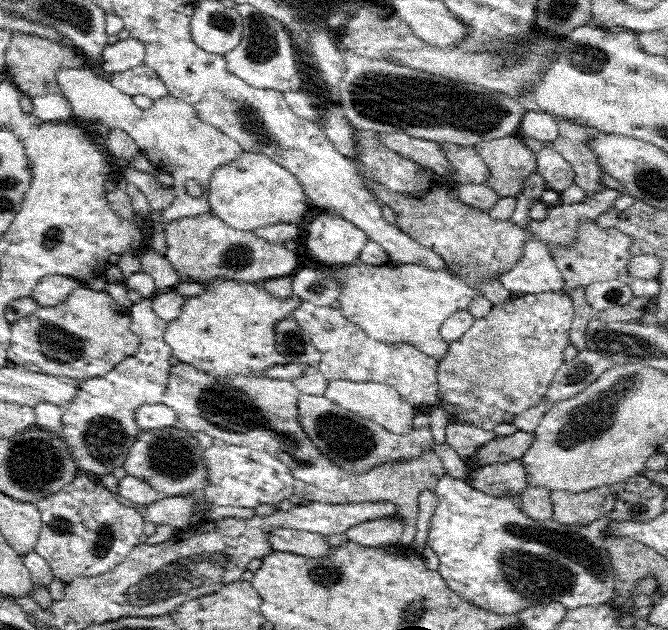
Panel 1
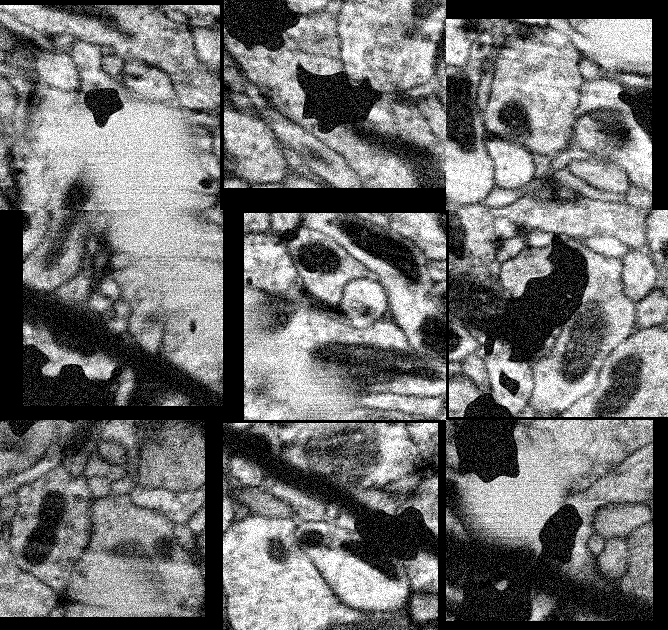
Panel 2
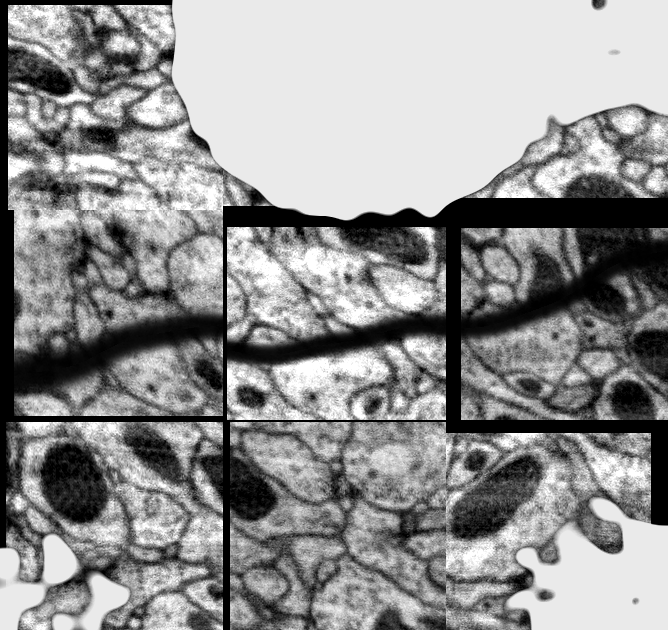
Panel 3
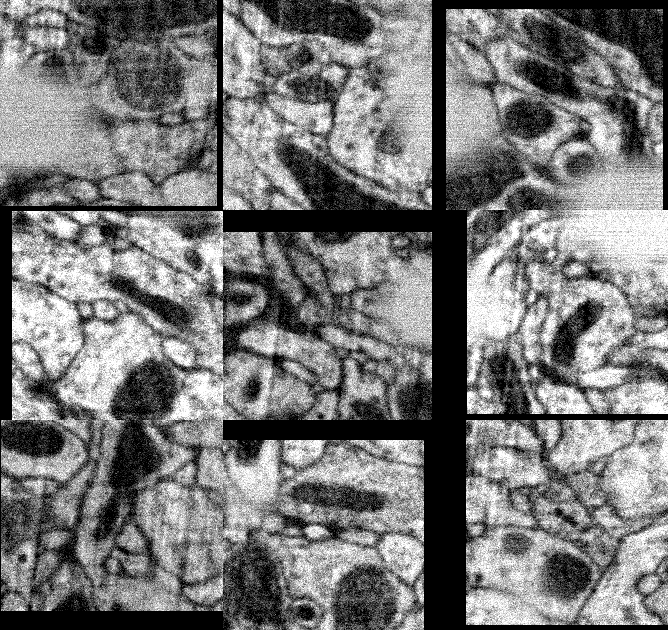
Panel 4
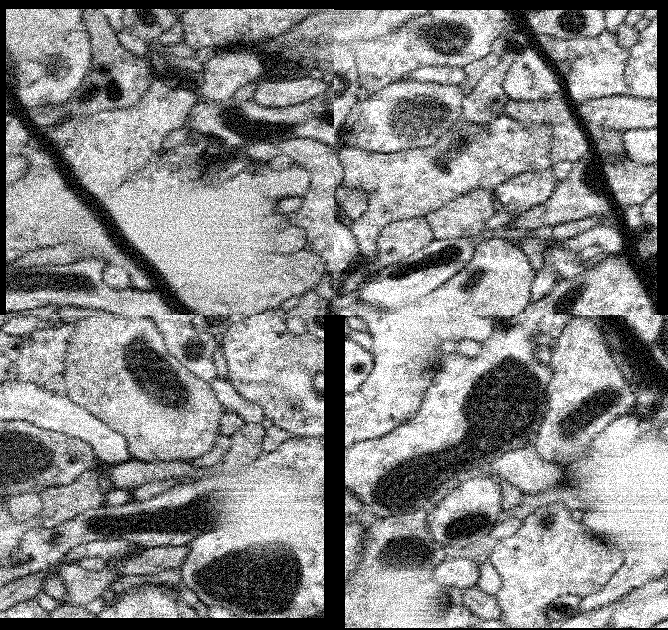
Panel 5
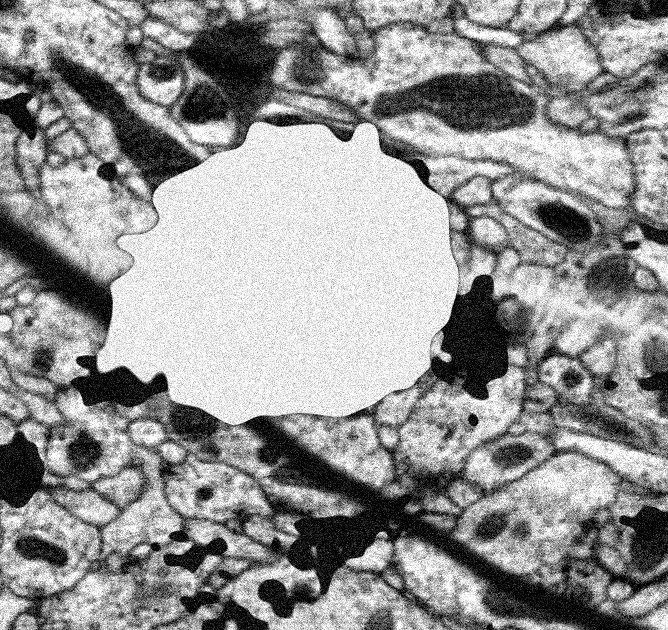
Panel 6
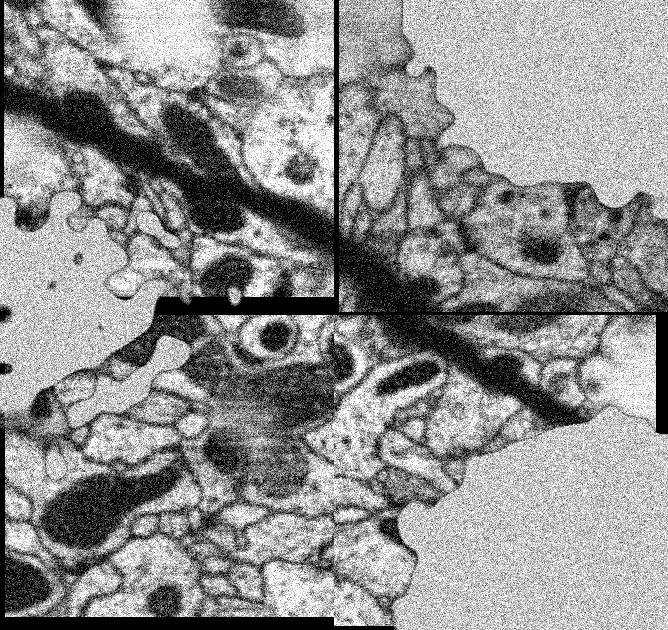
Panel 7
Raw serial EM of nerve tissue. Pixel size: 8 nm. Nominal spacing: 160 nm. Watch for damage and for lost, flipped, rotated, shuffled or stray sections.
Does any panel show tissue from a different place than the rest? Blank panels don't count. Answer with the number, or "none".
none

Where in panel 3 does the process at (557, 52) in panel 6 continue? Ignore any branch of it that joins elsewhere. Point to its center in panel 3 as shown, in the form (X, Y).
(625, 118)

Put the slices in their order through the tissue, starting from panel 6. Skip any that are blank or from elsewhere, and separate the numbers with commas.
6, 1, 3, 5, 2, 4, 7

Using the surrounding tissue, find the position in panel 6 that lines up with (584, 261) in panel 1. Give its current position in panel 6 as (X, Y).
(539, 323)

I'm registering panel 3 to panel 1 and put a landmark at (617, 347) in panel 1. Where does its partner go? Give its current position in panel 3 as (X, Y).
(507, 444)

